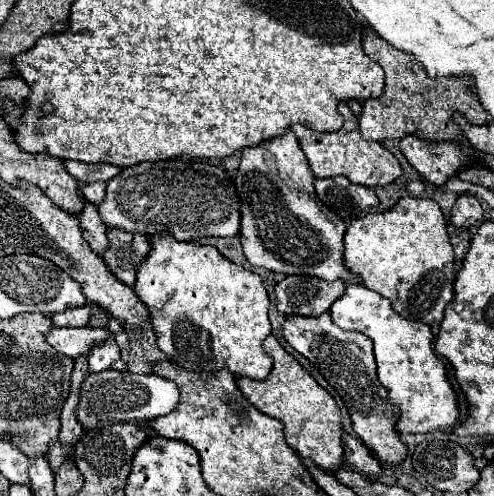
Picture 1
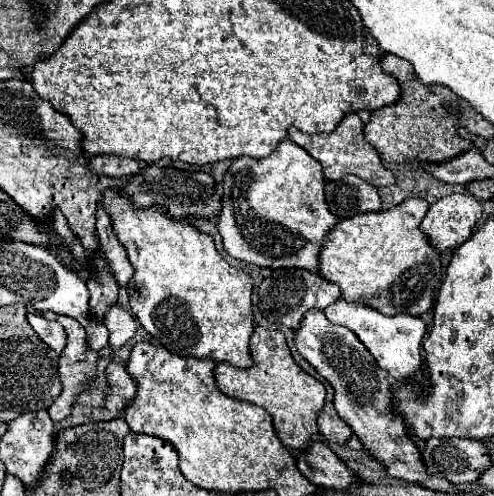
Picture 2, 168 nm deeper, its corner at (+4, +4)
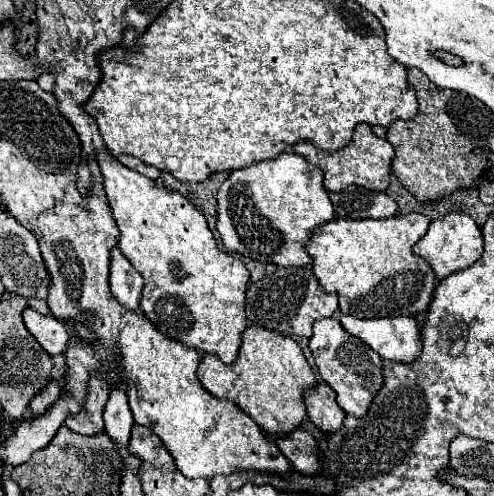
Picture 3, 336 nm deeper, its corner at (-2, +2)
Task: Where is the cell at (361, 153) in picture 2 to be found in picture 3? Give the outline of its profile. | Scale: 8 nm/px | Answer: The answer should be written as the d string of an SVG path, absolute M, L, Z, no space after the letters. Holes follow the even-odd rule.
M358 124L354 128L354 136L350 140L350 144L346 144L340 150L326 152L326 150L316 148L308 140L298 142L292 150L296 154L302 154L310 164L318 166L324 172L324 186L330 192L340 192L342 188L346 188L350 184L358 184L358 186L364 186L368 190L378 190L378 192L386 190L390 186L390 162L394 158L394 148L384 138L378 138L372 132L372 126L368 126L368 124Z

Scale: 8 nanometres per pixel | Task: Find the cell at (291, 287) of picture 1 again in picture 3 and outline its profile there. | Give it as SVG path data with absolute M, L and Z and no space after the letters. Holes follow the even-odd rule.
M278 268L274 274L264 276L252 284L246 292L246 316L250 324L280 332L284 336L312 336L312 324L320 318L334 316L338 312L338 296L320 288L318 278L306 268Z

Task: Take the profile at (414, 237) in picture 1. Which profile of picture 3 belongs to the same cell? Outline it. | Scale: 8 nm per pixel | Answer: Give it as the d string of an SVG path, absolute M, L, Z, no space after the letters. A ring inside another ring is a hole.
M394 214L384 220L332 220L314 230L306 250L314 258L314 276L324 290L336 292L340 298L340 312L356 318L388 318L414 316L428 310L438 278L430 264L412 252L412 246L426 234L430 220L424 214Z

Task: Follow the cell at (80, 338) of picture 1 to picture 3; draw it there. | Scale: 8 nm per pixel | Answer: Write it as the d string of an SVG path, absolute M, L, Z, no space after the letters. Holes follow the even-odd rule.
M26 308L22 318L24 318L26 328L36 336L36 340L40 342L40 346L48 354L56 356L66 350L70 334L68 334L68 328L60 320L50 318L50 316L42 316L32 308Z

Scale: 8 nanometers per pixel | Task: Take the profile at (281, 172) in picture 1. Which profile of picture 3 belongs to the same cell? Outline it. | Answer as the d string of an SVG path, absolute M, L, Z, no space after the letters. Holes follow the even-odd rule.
M282 152L272 160L232 170L216 194L216 228L224 248L262 264L312 268L306 242L310 242L314 228L334 218L334 208L322 180L322 170L294 152Z

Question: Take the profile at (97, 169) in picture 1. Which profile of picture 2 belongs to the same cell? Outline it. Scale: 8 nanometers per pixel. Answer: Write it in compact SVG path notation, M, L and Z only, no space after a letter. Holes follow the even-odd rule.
M102 154L102 156L90 158L90 170L96 172L96 174L110 176L110 178L126 178L126 176L138 174L140 162L134 160L134 158Z

